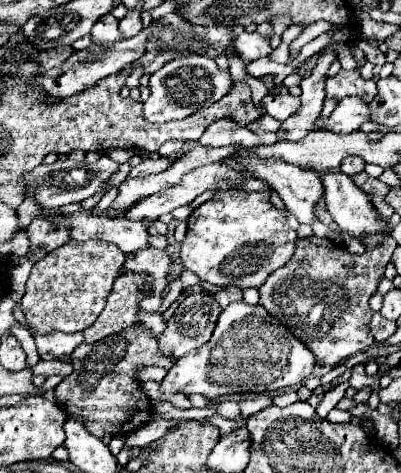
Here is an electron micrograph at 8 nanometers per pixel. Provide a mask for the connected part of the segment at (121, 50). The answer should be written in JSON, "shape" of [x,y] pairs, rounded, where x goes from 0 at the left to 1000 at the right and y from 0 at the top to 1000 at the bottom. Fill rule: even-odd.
{"shape":[[[382,42],[367,59],[357,59],[342,76],[332,80],[312,80],[292,93],[277,93],[277,97],[242,97],[232,93],[227,101],[212,101],[212,106],[197,106],[187,114],[177,114],[147,144],[127,144],[112,152],[112,161],[92,165],[92,173],[102,173],[107,186],[117,186],[117,195],[127,203],[182,203],[192,199],[197,190],[227,182],[232,173],[262,165],[267,156],[287,156],[297,148],[307,148],[312,140],[322,140],[327,131],[337,131],[347,118],[357,118],[357,106],[362,106],[362,89],[377,72],[377,59],[387,55],[392,47]]]}

